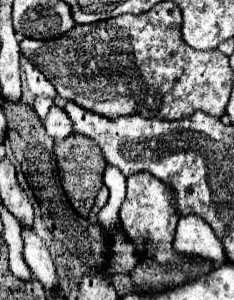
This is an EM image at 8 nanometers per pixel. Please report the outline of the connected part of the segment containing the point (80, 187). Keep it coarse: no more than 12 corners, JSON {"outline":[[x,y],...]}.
{"outline":[[71,133],[53,155],[71,205],[87,217],[107,159]]}

